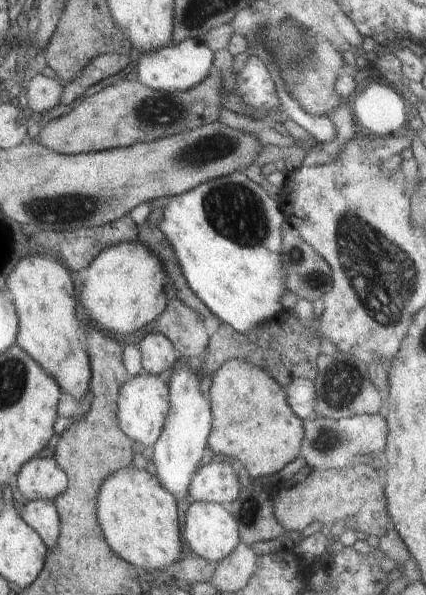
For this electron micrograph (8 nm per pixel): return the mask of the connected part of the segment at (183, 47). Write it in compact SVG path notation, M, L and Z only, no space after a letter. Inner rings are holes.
M188 38L179 43L159 47L157 51L141 53L137 59L134 75L145 87L164 93L187 91L199 85L207 75L212 73L213 52L202 39Z

